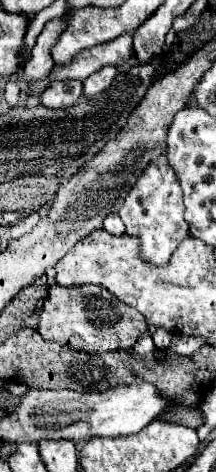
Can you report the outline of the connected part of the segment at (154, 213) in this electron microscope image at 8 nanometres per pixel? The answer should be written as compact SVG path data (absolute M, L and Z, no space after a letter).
M165 156L153 160L147 166L147 170L139 176L137 184L129 190L119 210L119 216L127 226L127 234L141 240L141 256L155 266L165 266L177 244L189 234L189 224L185 222L183 214L185 206L181 186Z

